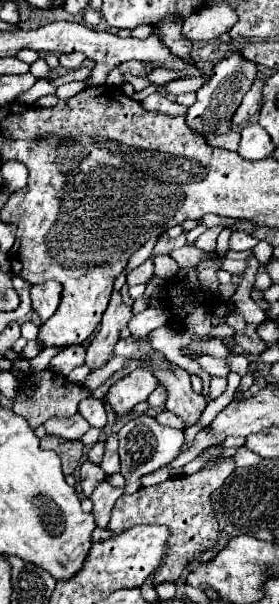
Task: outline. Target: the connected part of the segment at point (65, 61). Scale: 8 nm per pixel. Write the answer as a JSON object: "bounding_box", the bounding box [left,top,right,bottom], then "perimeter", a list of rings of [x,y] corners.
{"bounding_box":[59,53,85,69],"perimeter":[[[69,53],[69,55],[59,55],[59,63],[65,69],[77,69],[83,63],[85,55],[83,53]]]}

